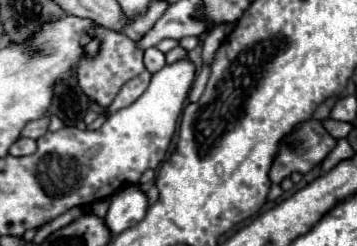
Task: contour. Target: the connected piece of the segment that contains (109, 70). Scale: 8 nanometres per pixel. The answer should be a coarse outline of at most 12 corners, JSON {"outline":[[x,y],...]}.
{"outline":[[105,27],[95,57],[79,59],[79,85],[109,107],[121,85],[145,71],[143,51]]}

